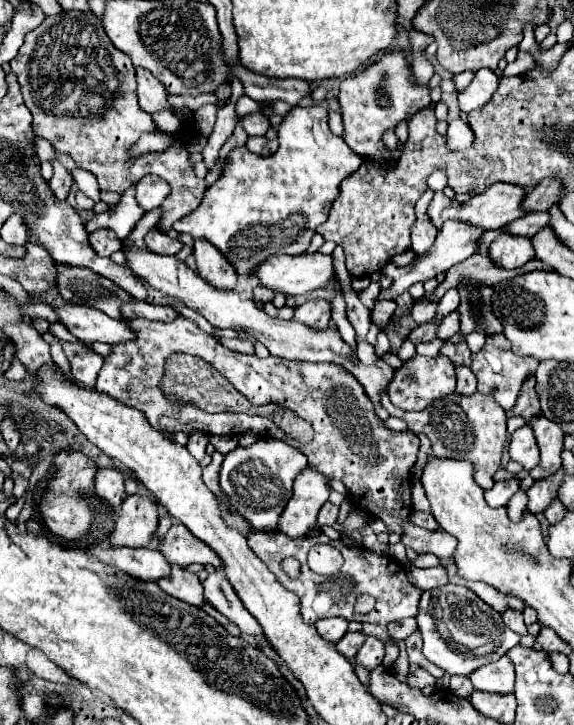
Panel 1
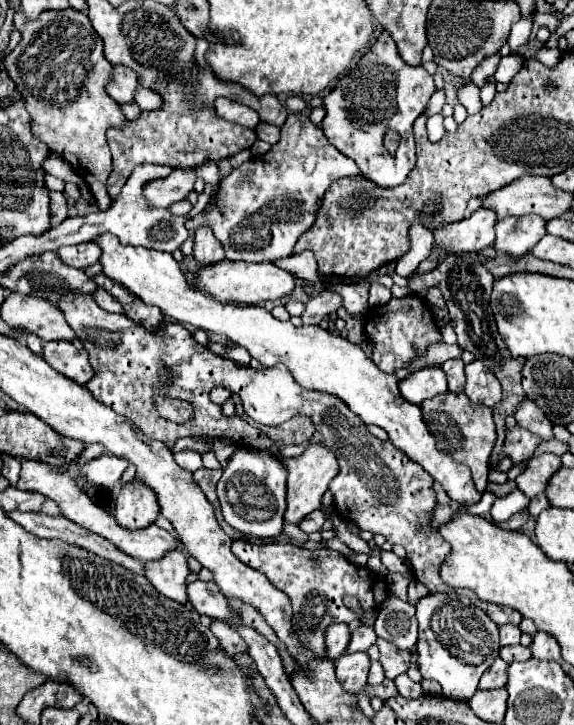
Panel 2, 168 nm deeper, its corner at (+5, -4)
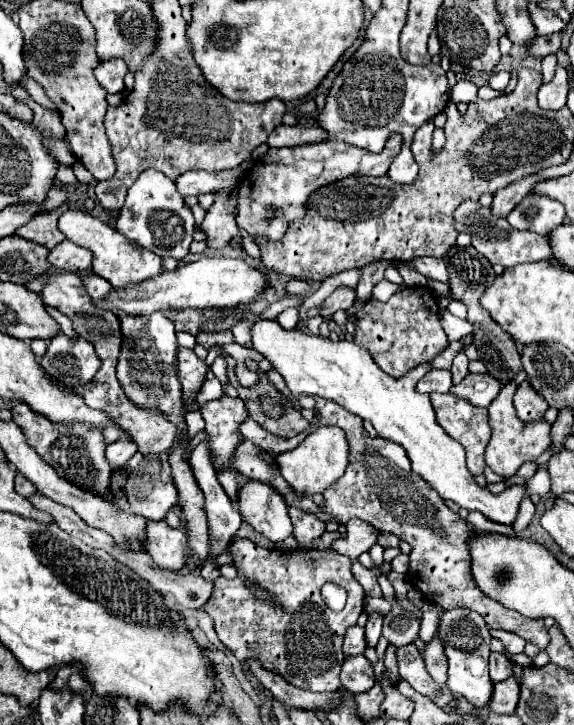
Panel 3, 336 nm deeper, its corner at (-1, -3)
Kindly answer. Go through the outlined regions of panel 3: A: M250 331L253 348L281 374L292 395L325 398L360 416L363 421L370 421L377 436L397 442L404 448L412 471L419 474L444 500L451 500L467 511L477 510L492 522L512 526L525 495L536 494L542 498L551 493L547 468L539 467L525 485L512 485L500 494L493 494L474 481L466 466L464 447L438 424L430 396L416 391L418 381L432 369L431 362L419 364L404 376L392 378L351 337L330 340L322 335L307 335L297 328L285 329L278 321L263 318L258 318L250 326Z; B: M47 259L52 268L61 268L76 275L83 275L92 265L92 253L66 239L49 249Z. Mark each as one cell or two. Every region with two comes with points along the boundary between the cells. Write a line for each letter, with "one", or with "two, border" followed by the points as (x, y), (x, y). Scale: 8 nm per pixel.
A: one
B: one

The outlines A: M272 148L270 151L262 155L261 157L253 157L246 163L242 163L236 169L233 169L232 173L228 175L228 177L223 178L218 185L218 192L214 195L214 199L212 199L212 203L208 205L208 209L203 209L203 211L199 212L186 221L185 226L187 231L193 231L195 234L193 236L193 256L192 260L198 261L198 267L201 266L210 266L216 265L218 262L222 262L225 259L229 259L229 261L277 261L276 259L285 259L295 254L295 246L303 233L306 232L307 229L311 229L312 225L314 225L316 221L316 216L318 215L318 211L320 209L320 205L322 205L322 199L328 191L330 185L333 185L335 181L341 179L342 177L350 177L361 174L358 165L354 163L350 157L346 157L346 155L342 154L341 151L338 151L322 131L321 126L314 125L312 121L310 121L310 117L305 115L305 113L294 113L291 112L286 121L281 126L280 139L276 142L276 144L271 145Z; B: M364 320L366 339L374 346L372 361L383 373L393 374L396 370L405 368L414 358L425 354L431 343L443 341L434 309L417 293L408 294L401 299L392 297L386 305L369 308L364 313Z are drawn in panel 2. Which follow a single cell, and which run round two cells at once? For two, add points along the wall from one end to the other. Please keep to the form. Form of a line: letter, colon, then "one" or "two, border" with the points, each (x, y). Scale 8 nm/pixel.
A: two, border (194, 232), (199, 227), (207, 226), (221, 244), (225, 257)
B: one

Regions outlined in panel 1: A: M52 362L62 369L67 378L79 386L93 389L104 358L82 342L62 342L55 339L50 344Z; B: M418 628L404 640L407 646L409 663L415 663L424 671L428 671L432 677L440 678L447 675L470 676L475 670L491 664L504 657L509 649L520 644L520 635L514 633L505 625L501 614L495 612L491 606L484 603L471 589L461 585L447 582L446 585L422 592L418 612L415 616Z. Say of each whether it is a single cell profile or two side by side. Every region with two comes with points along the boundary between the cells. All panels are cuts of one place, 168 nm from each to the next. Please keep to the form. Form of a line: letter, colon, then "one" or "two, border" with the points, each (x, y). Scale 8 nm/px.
A: two, border (62, 342), (61, 348), (68, 361), (70, 375), (73, 379)
B: two, border (418, 627), (422, 640), (421, 652), (444, 672)

